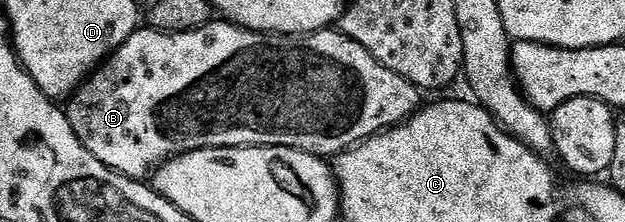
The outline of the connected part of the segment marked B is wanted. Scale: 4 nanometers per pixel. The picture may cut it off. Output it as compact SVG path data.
M213 19L202 28L185 33L162 33L151 27L137 28L136 33L130 35L130 39L126 39L126 43L122 43L122 47L118 47L116 52L107 58L72 94L67 102L66 112L70 127L74 127L74 135L78 135L82 147L86 147L90 155L94 155L94 159L106 163L106 167L121 173L123 177L144 179L147 178L148 172L151 174L153 170L171 161L172 158L182 153L190 153L195 149L221 149L222 147L237 149L243 145L281 145L291 149L301 149L316 157L335 159L341 153L351 149L353 145L360 144L381 130L403 125L413 113L417 112L421 104L420 97L422 97L421 90L415 85L402 79L402 75L382 67L382 63L378 63L378 59L374 59L374 55L370 55L370 51L366 51L362 43L350 39L335 28L319 29L317 33L255 33L254 30L234 25L227 19Z

